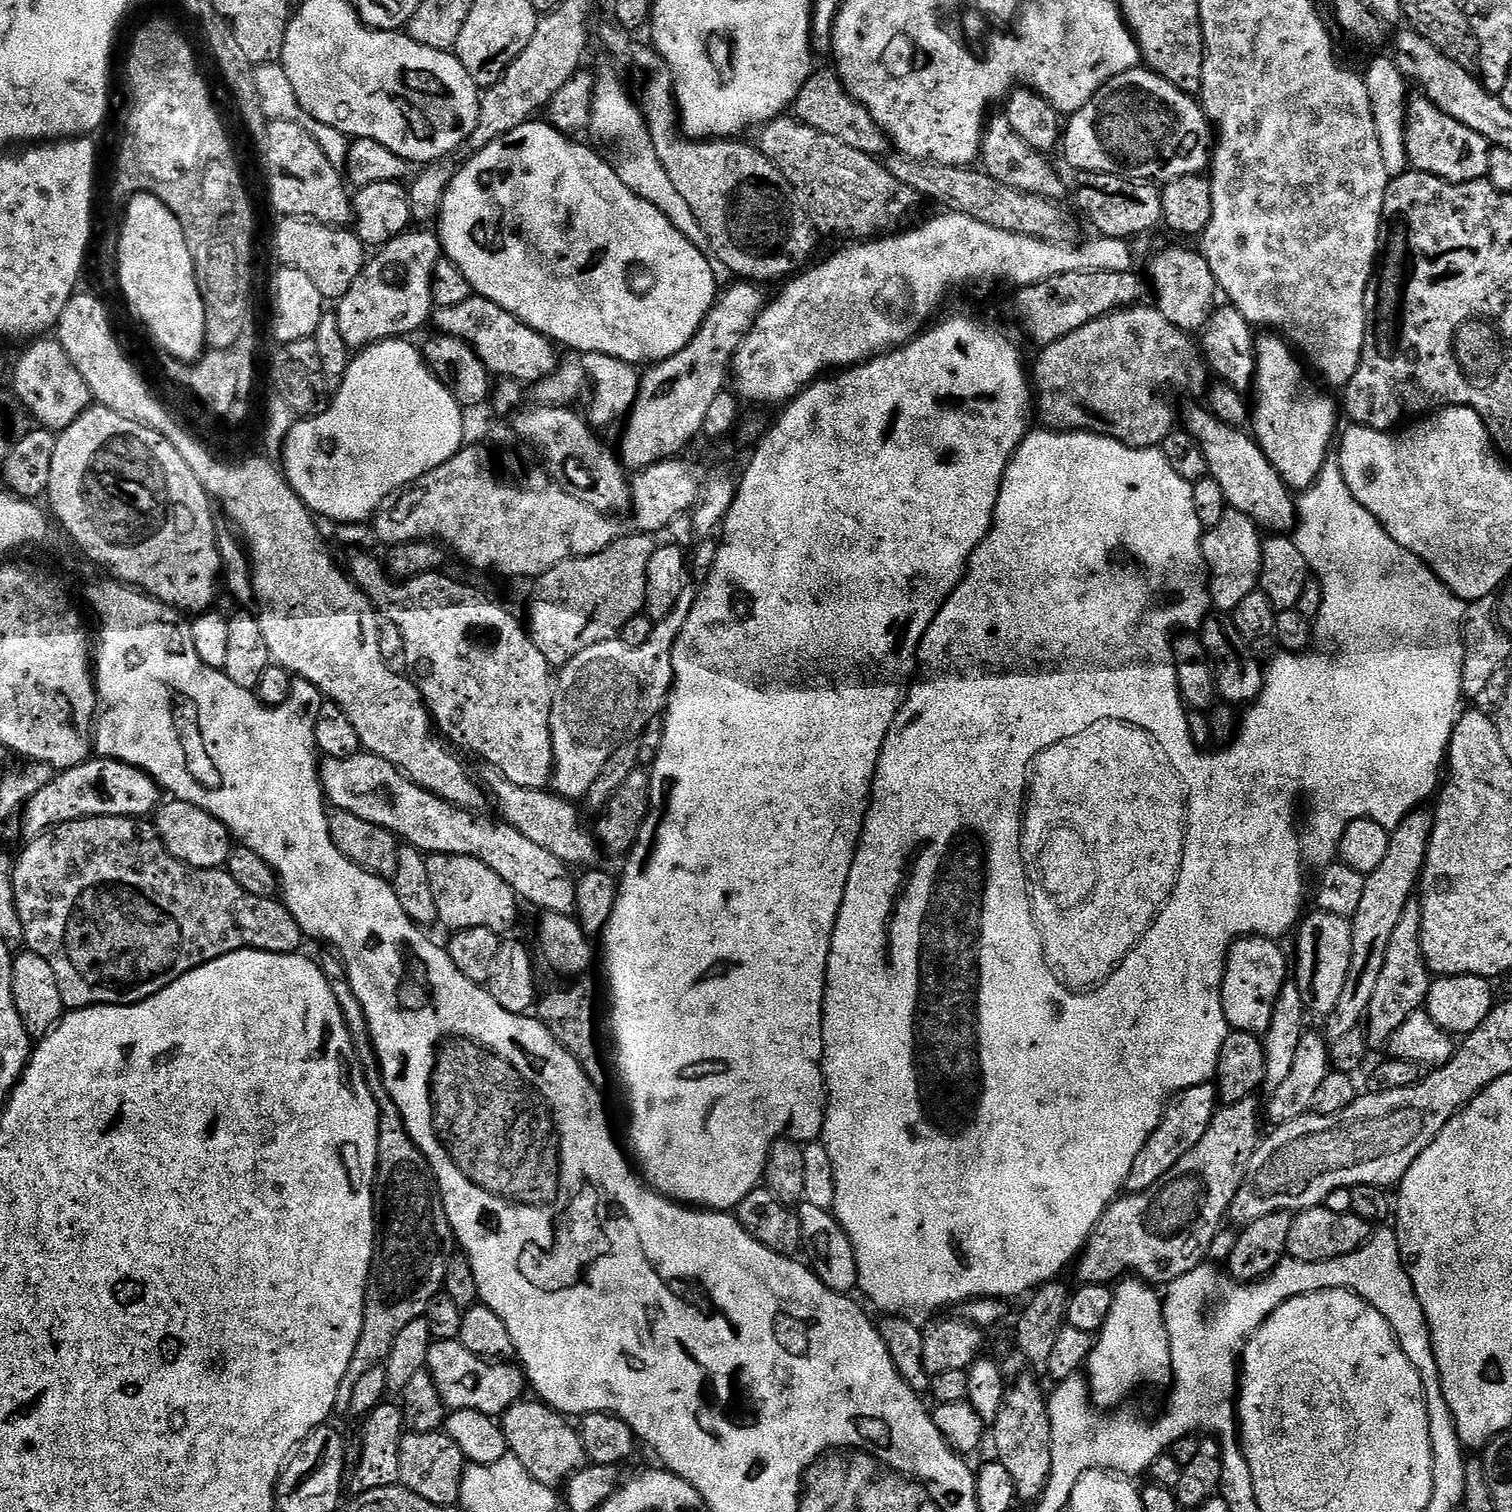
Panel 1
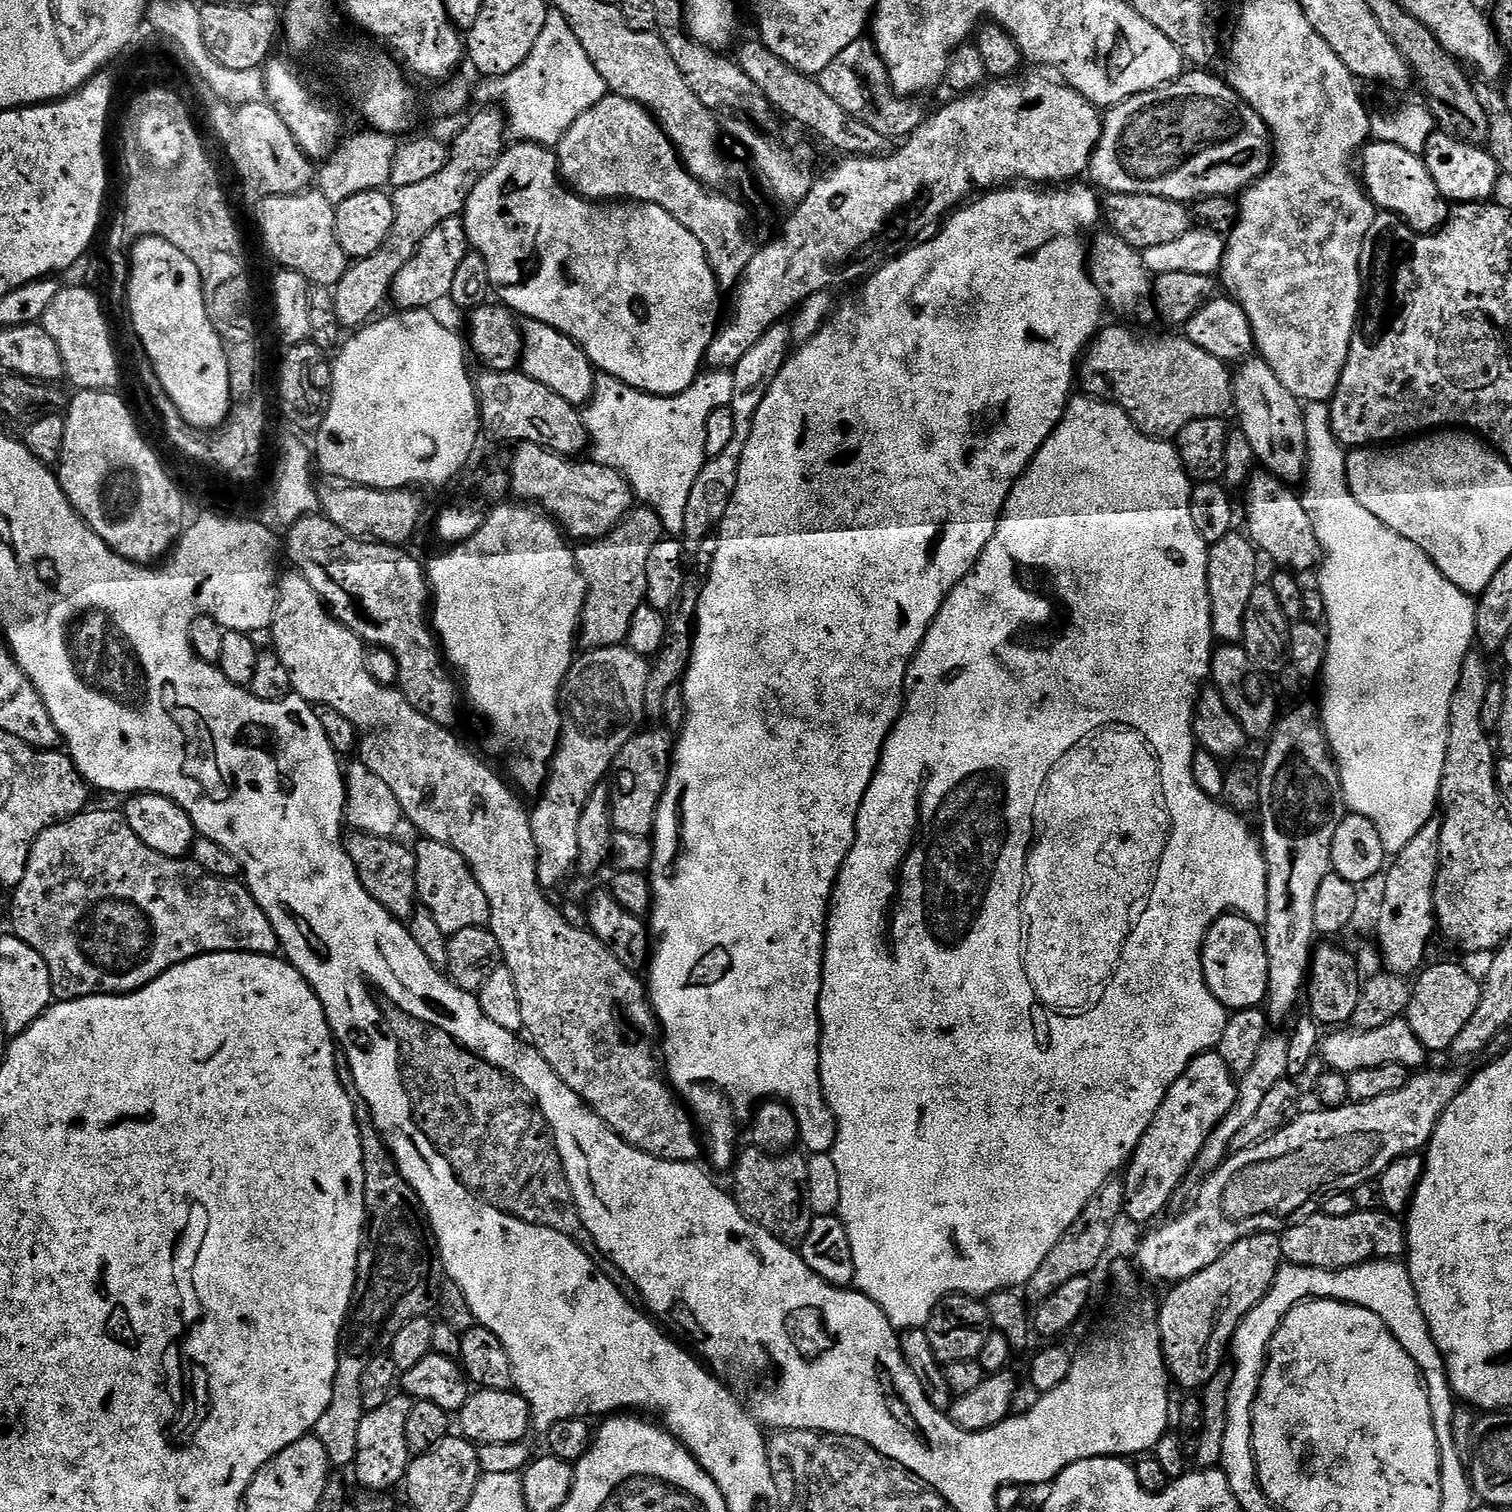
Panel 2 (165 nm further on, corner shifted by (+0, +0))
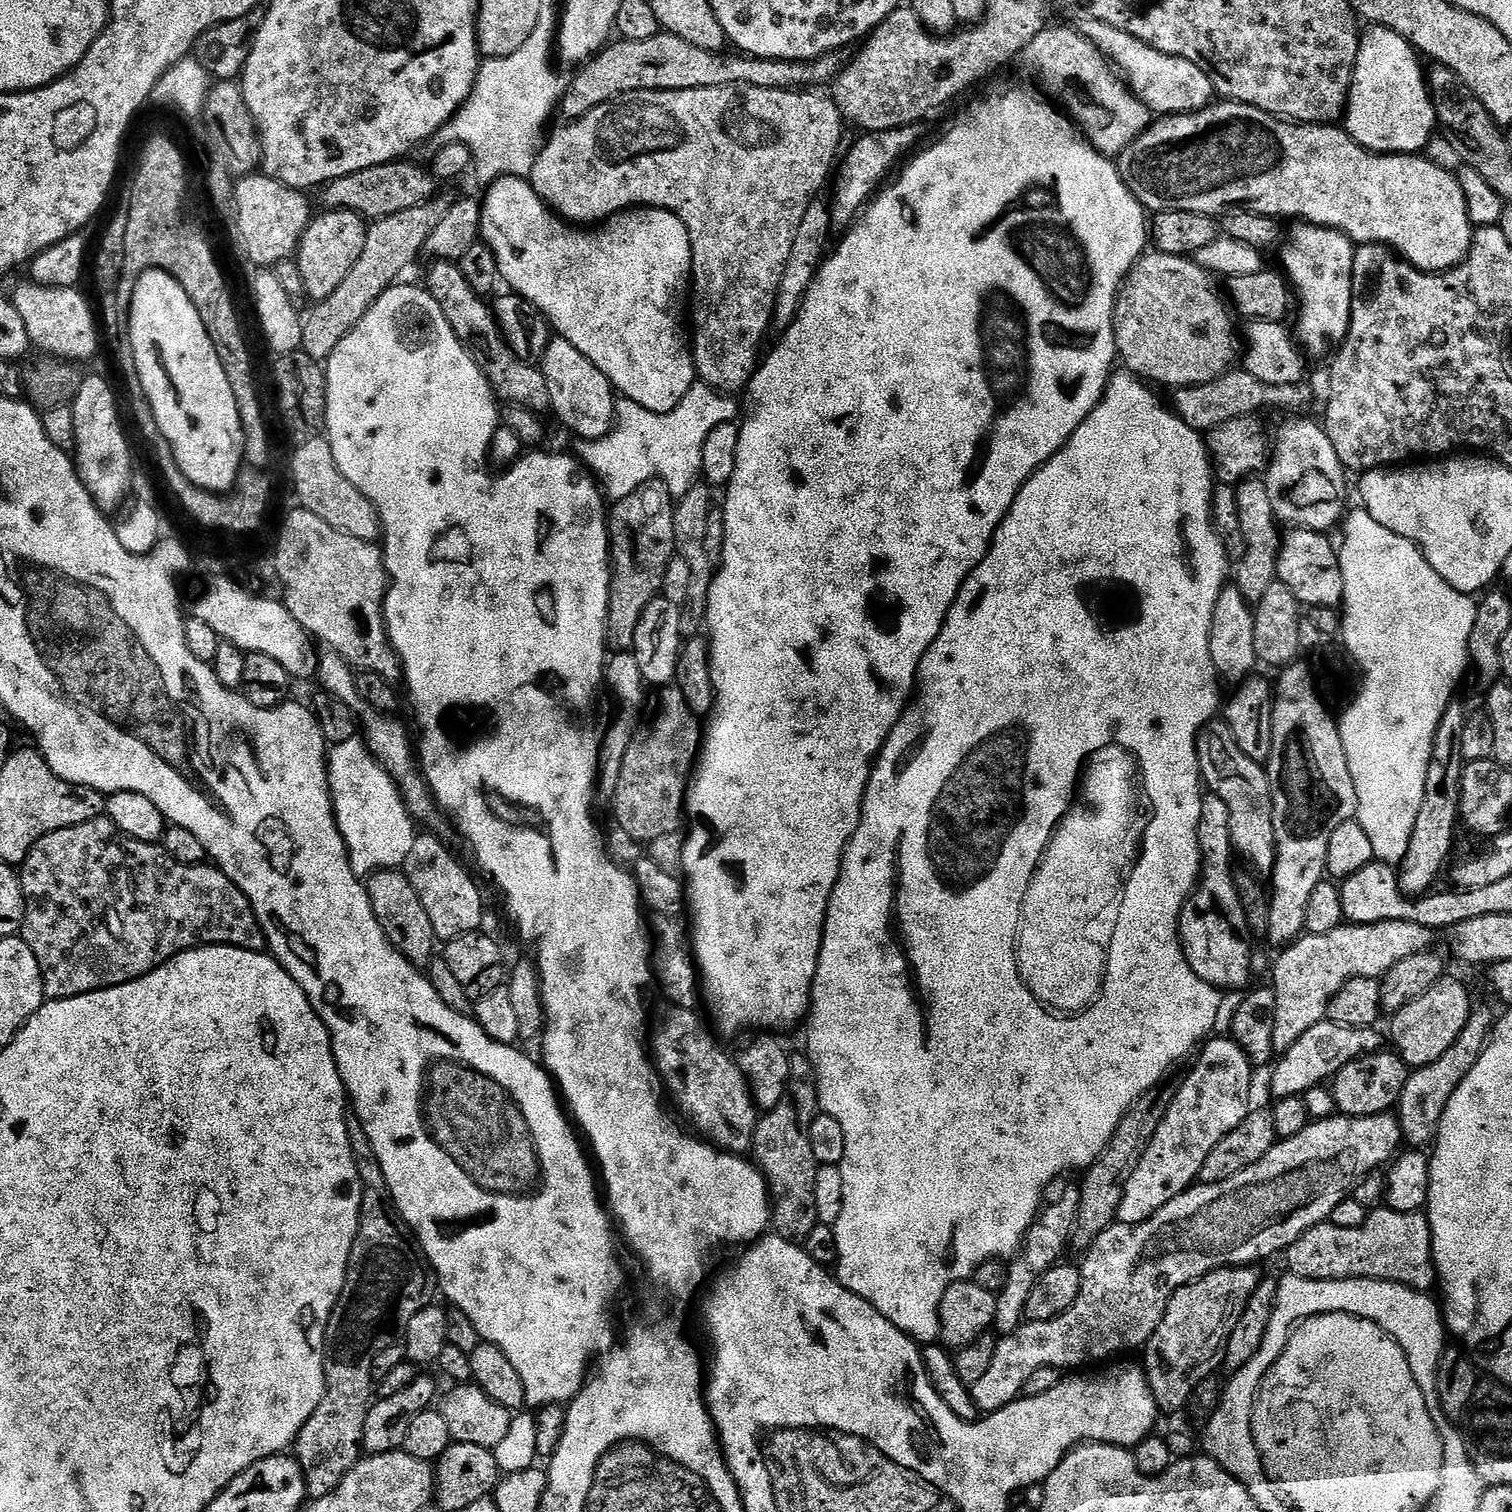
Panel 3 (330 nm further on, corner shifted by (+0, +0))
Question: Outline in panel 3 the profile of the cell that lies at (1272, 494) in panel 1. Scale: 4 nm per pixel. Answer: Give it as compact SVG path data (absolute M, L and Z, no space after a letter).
M1289 527L1283 533L1278 554L1276 578L1290 586L1294 598L1305 609L1326 607L1339 609L1344 602L1344 579L1337 545L1328 541L1322 532Z

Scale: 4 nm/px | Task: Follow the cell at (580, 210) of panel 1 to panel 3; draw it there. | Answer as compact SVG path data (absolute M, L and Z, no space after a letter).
M504 176L501 180L489 187L487 195L482 200L482 222L480 234L484 243L494 250L494 258L498 258L498 270L500 279L505 285L509 284L511 291L517 296L526 298L545 318L548 319L555 335L566 338L574 350L582 350L602 374L611 382L613 389L623 399L640 403L646 410L654 412L668 412L674 410L683 401L683 396L691 390L697 382L696 363L692 357L692 345L690 332L686 327L686 305L690 300L690 277L692 274L692 247L690 246L690 234L686 234L686 226L674 214L670 214L661 208L629 208L623 212L617 212L614 218L609 218L599 226L591 230L585 230L580 226L573 226L569 221L559 217L545 204L542 198L532 189L531 183L523 176Z

